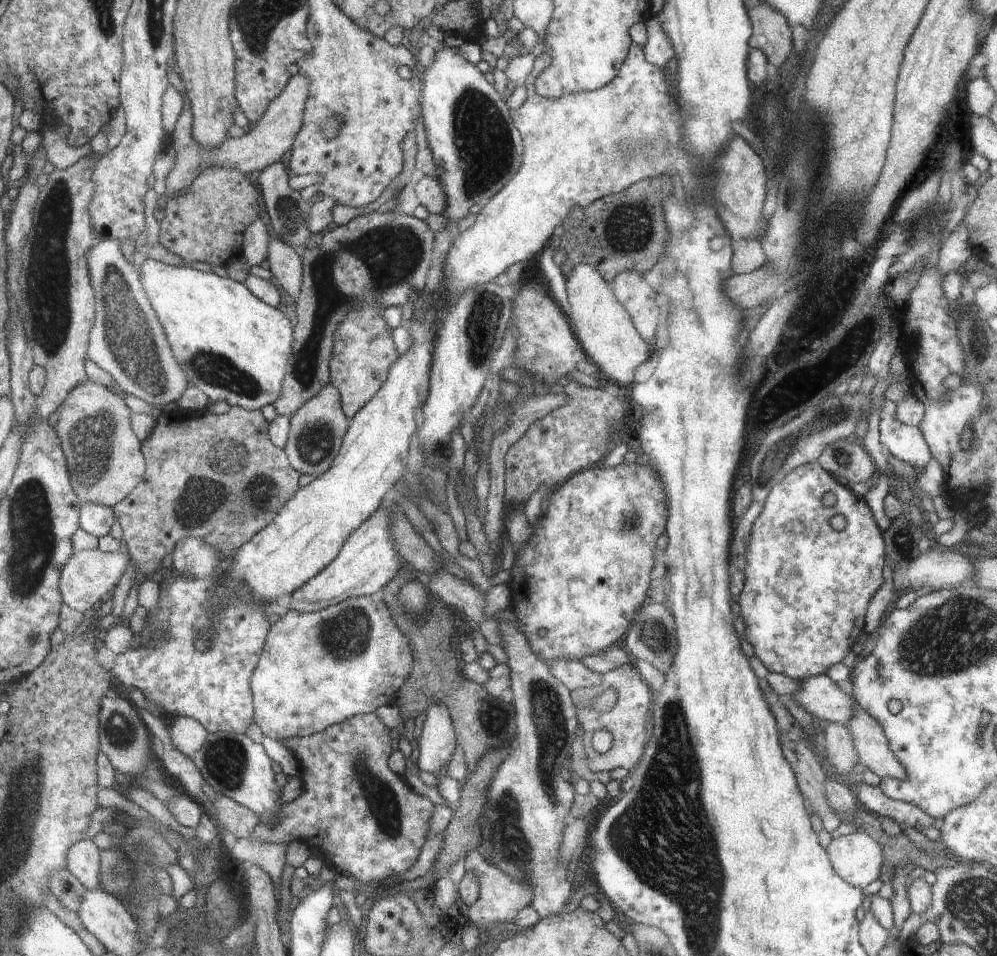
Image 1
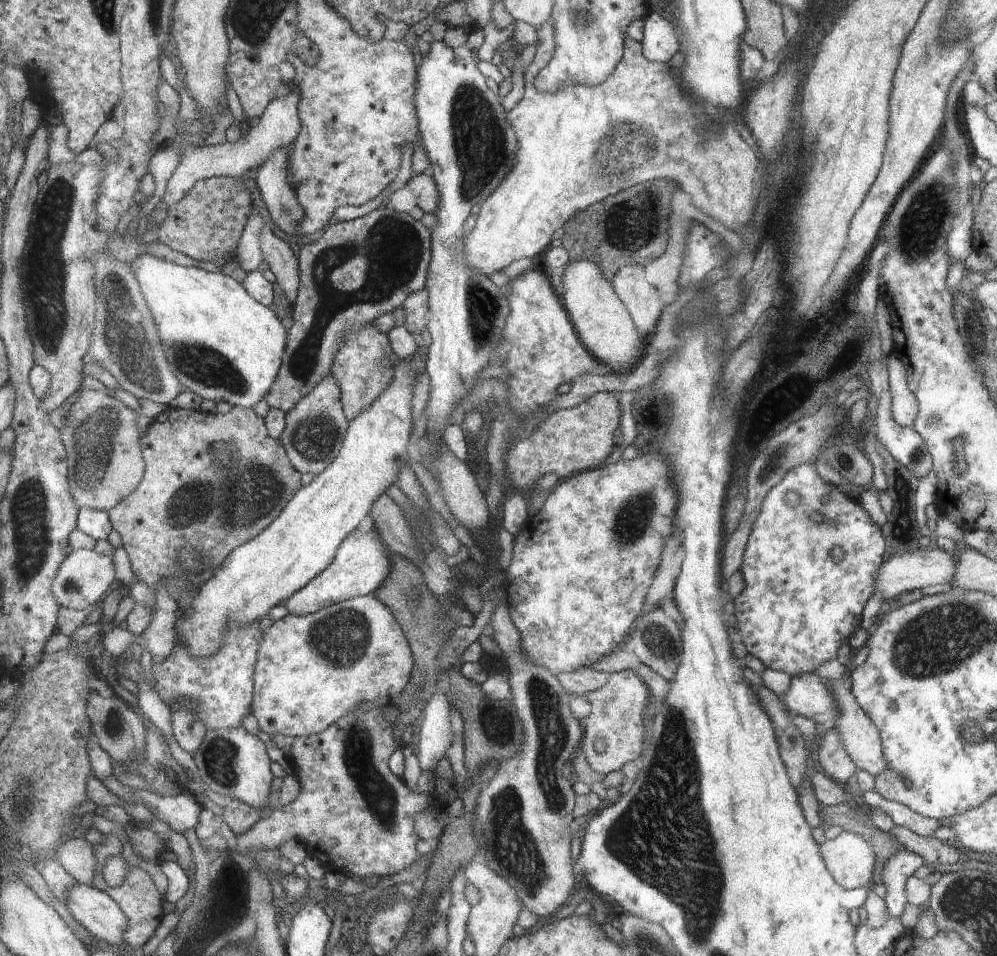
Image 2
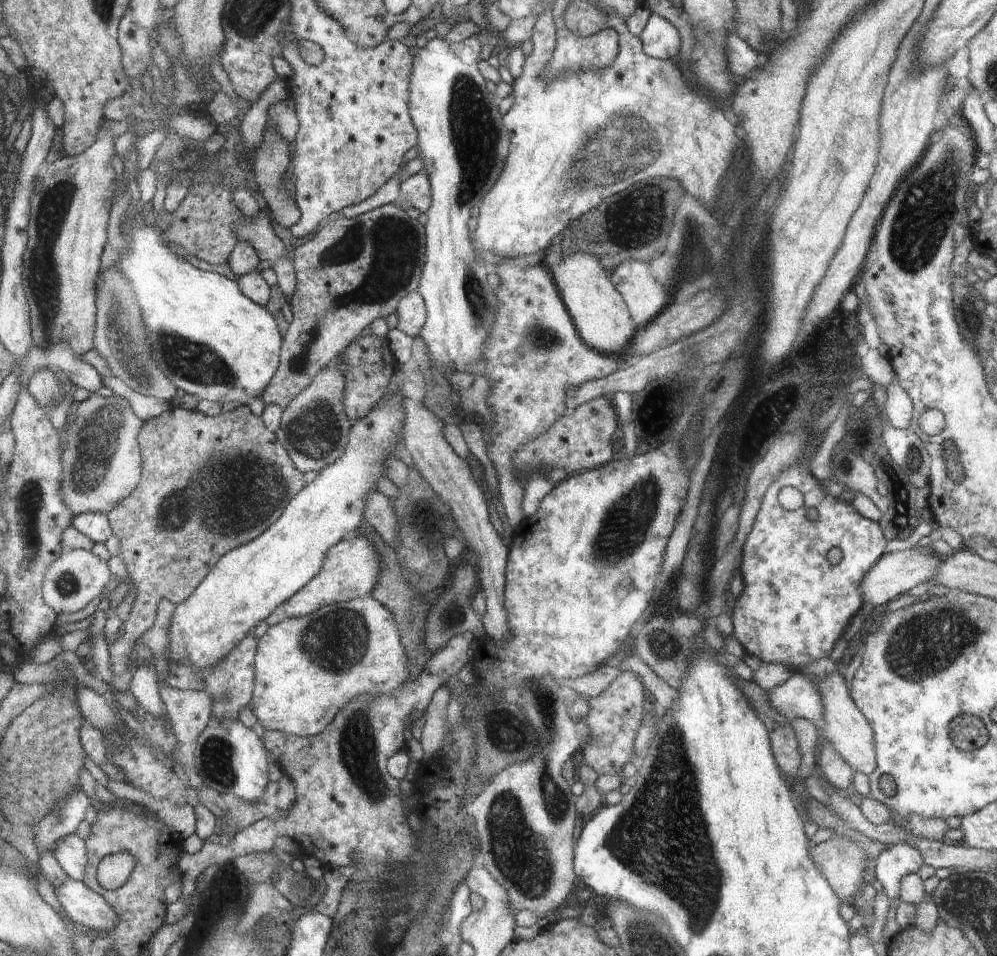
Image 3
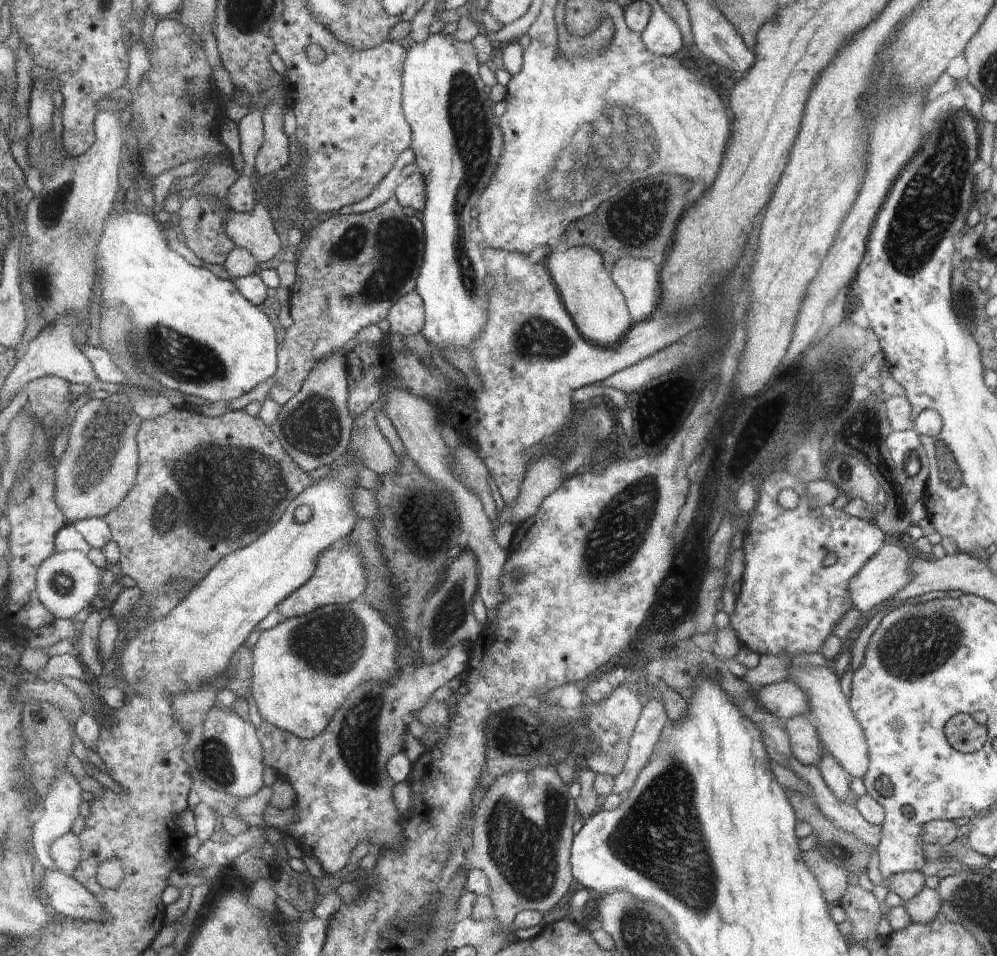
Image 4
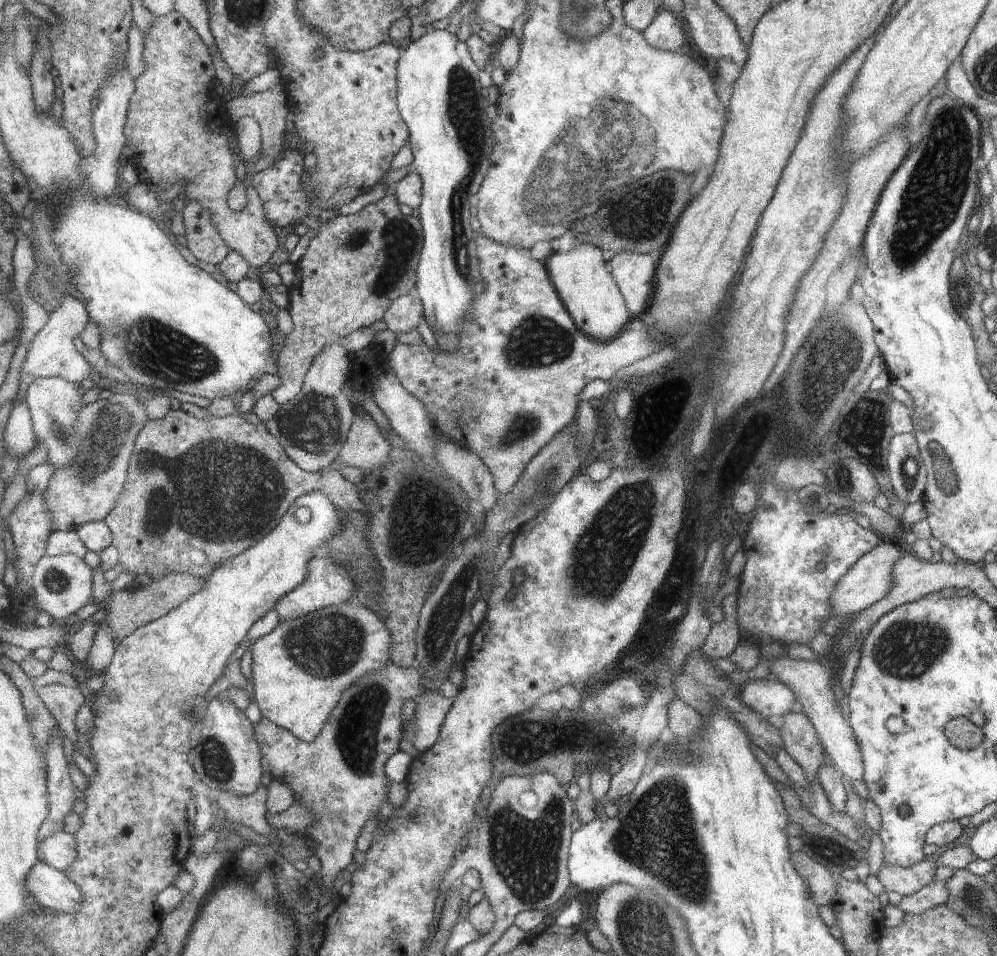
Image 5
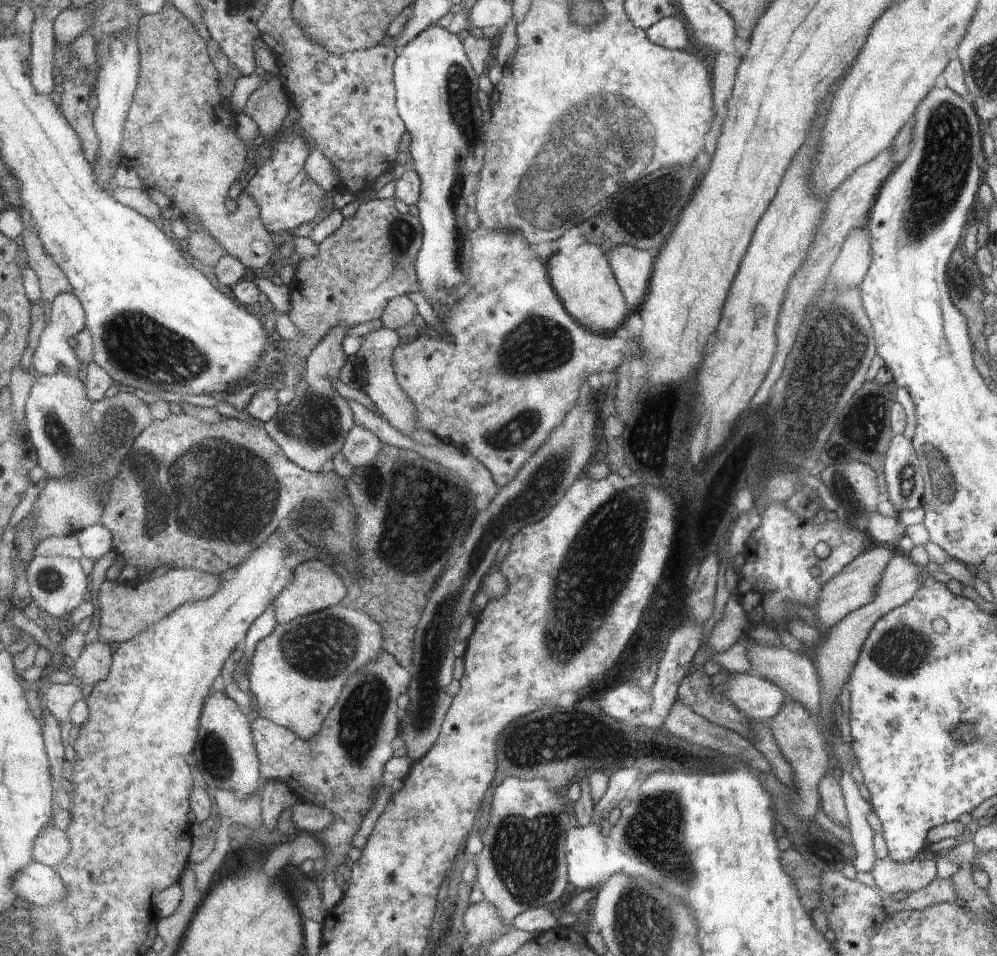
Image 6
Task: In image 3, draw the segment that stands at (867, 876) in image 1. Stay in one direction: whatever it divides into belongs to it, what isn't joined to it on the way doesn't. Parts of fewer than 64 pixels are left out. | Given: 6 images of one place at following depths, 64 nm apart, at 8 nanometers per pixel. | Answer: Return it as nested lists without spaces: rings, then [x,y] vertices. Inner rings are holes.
[[[832,836],[812,847],[812,858],[840,898],[861,891],[866,856],[854,842],[844,836]]]

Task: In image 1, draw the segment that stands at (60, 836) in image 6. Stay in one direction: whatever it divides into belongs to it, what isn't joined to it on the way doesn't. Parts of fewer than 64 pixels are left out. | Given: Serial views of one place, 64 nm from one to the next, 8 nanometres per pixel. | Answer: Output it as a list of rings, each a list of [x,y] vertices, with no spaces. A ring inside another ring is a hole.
[[[84,839],[72,846],[68,868],[89,890],[102,890],[102,851],[93,839]]]

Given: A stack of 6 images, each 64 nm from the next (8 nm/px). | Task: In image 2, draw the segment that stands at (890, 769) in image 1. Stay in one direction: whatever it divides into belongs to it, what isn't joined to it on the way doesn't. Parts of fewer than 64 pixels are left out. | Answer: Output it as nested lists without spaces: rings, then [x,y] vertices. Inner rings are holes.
[[[840,678],[831,687],[832,696],[836,700],[836,706],[840,710],[836,724],[833,724],[834,730],[838,730],[840,738],[843,739],[844,750],[847,750],[848,756],[855,762],[856,768],[860,768],[876,776],[876,774],[883,773],[888,768],[888,761],[886,755],[883,753],[883,739],[880,734],[879,727],[872,722],[871,717],[858,703],[855,695],[851,691],[851,679]]]

